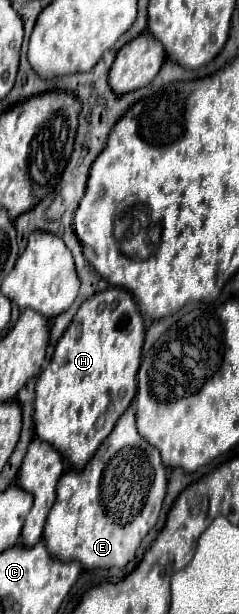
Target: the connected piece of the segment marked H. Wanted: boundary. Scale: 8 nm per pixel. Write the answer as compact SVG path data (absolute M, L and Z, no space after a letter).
M106 288L84 300L76 312L72 324L66 328L64 336L58 340L54 356L48 368L40 374L36 382L36 402L34 402L34 430L36 436L56 450L60 450L68 462L76 468L84 468L86 462L96 454L96 448L108 438L118 418L130 406L136 394L136 374L142 360L144 344L144 320L138 310L136 300L124 288Z

